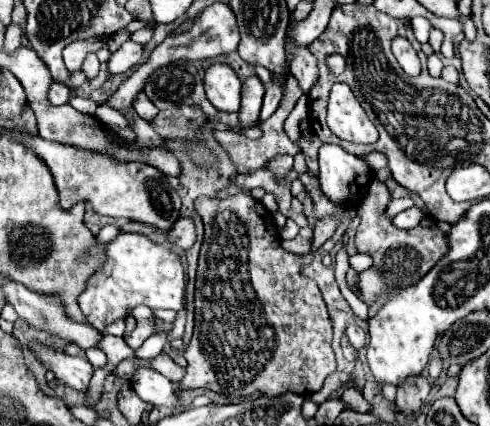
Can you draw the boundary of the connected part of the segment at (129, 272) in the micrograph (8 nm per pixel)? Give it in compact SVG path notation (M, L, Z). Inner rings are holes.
M123 232L107 248L107 264L101 272L91 276L85 292L79 296L79 306L87 320L103 330L117 318L125 318L137 304L149 308L171 308L175 312L185 308L185 270L175 250L151 242L143 234Z

